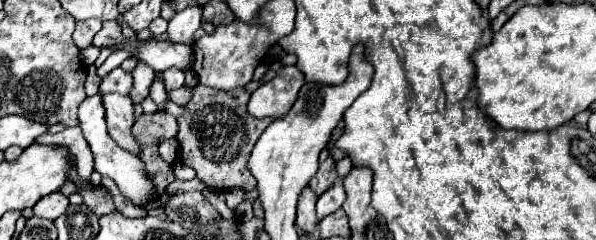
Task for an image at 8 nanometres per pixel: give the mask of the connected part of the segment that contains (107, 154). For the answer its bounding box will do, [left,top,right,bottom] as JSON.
[78,95,158,207]

